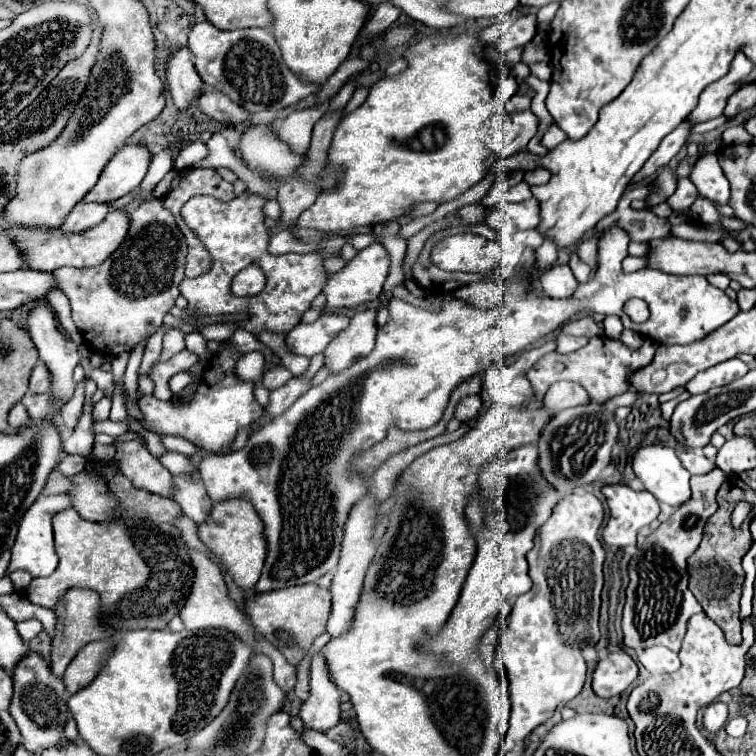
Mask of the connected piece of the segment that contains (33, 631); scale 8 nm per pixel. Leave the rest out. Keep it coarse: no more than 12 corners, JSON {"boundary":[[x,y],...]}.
{"boundary":[[40,621],[18,623],[24,641],[34,639],[42,631]]}

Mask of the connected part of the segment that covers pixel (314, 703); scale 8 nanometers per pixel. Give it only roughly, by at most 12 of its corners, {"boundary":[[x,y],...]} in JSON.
{"boundary":[[320,653],[312,657],[304,727],[326,733],[340,721],[340,689]]}

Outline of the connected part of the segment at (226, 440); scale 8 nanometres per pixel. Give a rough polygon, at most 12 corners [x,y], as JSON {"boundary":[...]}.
{"boundary":[[228,341],[190,403],[138,399],[142,427],[206,453],[230,451],[258,421],[254,385],[234,375]]}

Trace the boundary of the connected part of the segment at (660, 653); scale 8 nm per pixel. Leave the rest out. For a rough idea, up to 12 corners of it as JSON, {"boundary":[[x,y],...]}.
{"boundary":[[648,647],[638,661],[648,671],[680,669],[678,653],[668,647]]}

